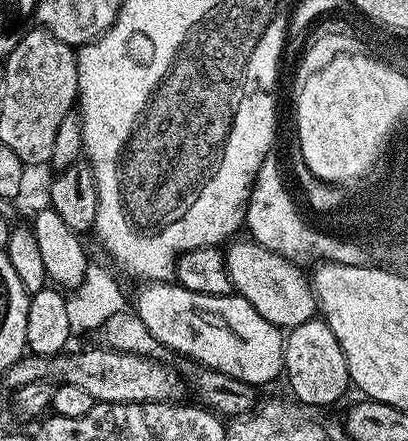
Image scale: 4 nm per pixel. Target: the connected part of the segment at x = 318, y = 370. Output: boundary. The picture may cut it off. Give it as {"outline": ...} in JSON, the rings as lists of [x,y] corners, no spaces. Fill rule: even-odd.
{"outline":[[[314,317],[294,328],[290,335],[285,343],[284,370],[287,375],[289,371],[289,383],[298,401],[309,407],[329,407],[339,402],[351,391],[351,380],[345,354],[329,324]]]}

